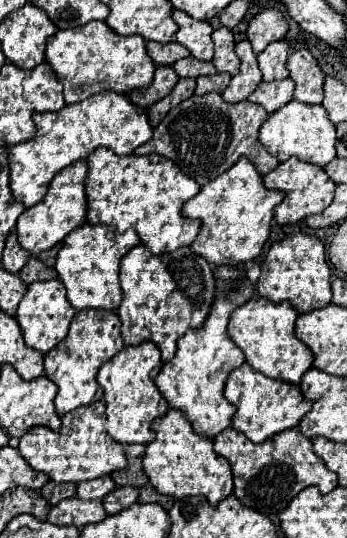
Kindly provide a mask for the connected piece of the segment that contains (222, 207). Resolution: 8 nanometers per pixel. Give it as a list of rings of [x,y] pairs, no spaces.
[[[247,158],[239,162],[201,188],[201,192],[183,204],[183,216],[201,220],[201,230],[191,244],[191,250],[215,266],[237,266],[249,260],[257,260],[263,252],[263,244],[269,238],[275,206],[283,200],[283,192],[273,192],[263,186],[263,178],[255,174],[255,168]]]

